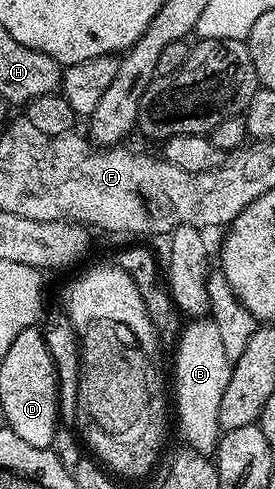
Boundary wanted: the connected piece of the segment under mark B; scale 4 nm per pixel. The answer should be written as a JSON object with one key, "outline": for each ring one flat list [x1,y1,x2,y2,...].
{"outline":[[194,318,189,321,190,324,181,329,180,335,176,341,176,347,178,347,178,353,174,356,174,398,172,394,172,400,178,403,178,428,182,431,182,436,187,440,189,447,193,451,200,452,203,454,210,454,215,451,218,447,218,442,220,439,220,425,218,419,220,418,220,398,224,398,224,389,228,387,228,378,230,377,230,370,232,367,232,362,228,358,228,354,224,354,224,342,220,339,220,330,216,330,213,320,209,318]]}

